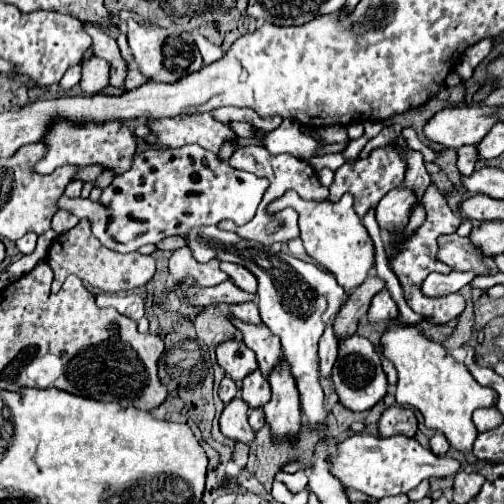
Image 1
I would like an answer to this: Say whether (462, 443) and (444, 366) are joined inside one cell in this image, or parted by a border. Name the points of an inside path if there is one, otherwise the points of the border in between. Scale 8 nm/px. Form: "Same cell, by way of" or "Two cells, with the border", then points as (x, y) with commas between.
Same cell, by way of (468, 435), (446, 388)

